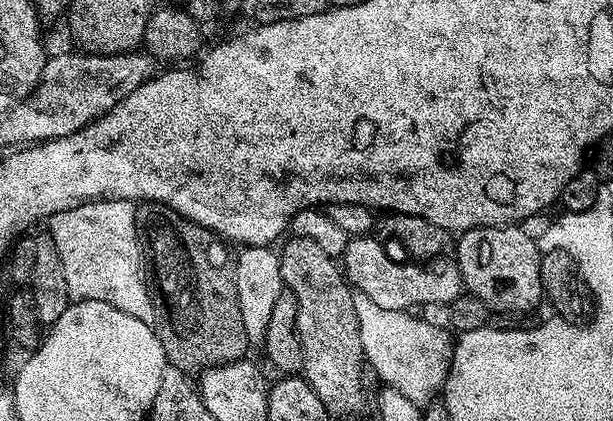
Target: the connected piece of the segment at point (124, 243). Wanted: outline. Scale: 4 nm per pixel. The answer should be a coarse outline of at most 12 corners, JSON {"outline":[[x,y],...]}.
{"outline":[[136,205],[50,219],[72,301],[152,325]]}

